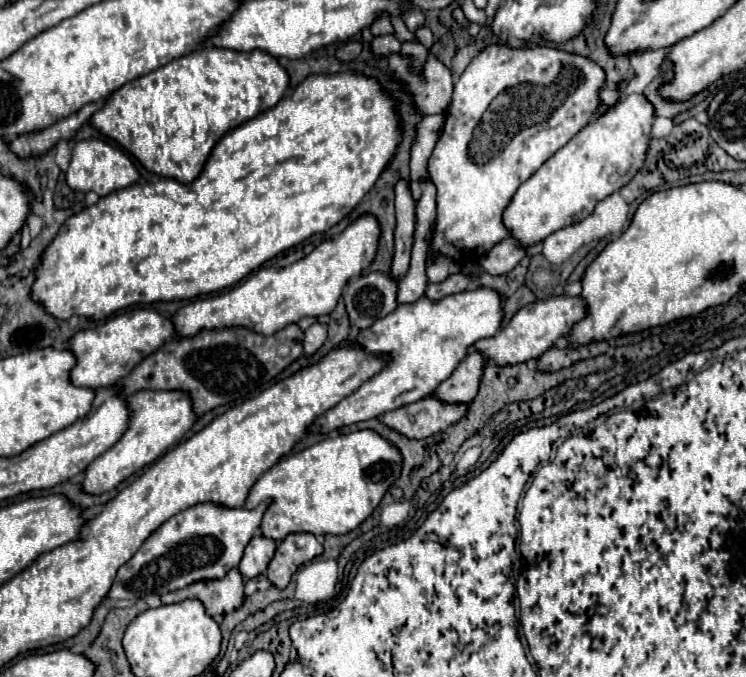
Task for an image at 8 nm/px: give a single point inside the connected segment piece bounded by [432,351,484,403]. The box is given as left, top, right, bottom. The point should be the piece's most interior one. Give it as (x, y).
(461, 387)

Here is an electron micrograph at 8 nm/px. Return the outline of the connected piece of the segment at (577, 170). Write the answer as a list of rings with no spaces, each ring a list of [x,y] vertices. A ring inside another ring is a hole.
[[[632,93],[576,133],[554,157],[524,181],[502,215],[504,227],[518,239],[520,247],[534,247],[558,229],[584,221],[592,215],[596,203],[624,187],[644,163],[652,121],[654,107],[644,95]],[[612,175],[620,175],[620,183],[610,183]]]

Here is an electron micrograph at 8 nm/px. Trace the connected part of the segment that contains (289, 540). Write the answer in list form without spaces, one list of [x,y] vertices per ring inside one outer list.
[[[292,533],[278,543],[276,555],[268,565],[268,579],[278,589],[284,589],[296,569],[314,557],[322,555],[322,545],[310,533]]]

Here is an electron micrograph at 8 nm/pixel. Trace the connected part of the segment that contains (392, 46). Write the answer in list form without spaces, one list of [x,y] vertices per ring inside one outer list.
[[[382,35],[382,37],[376,37],[372,41],[372,51],[376,55],[390,55],[394,51],[400,51],[400,41],[394,37],[394,35]]]

